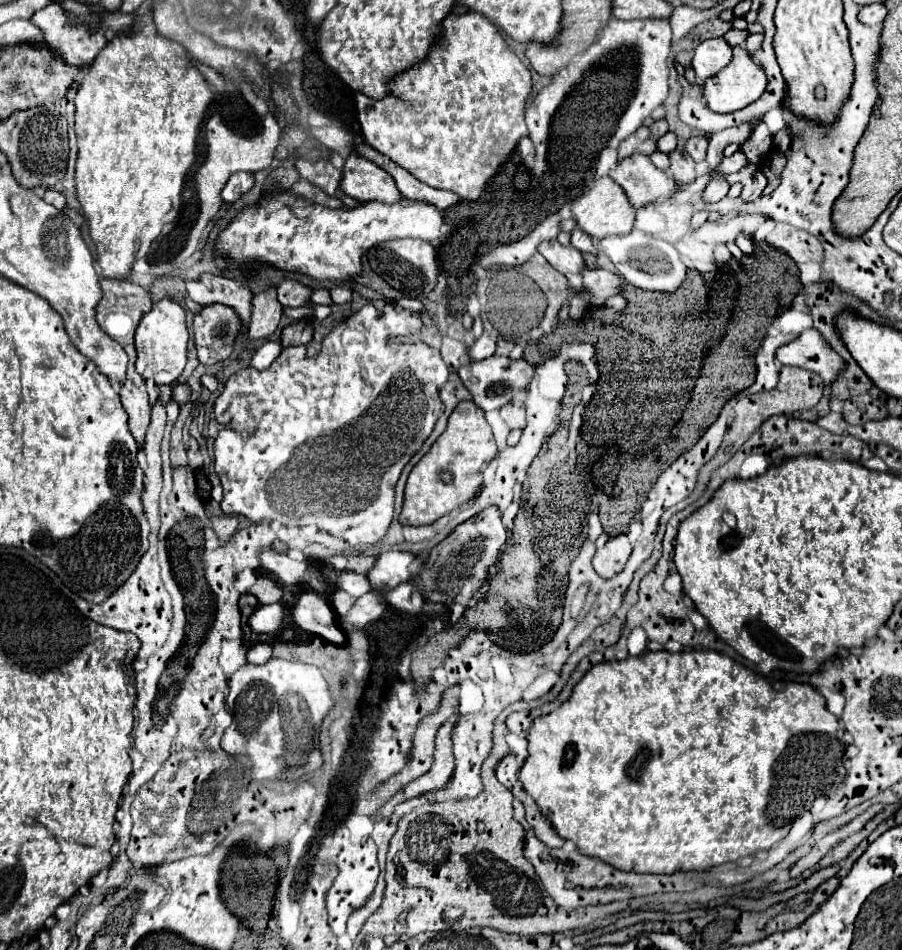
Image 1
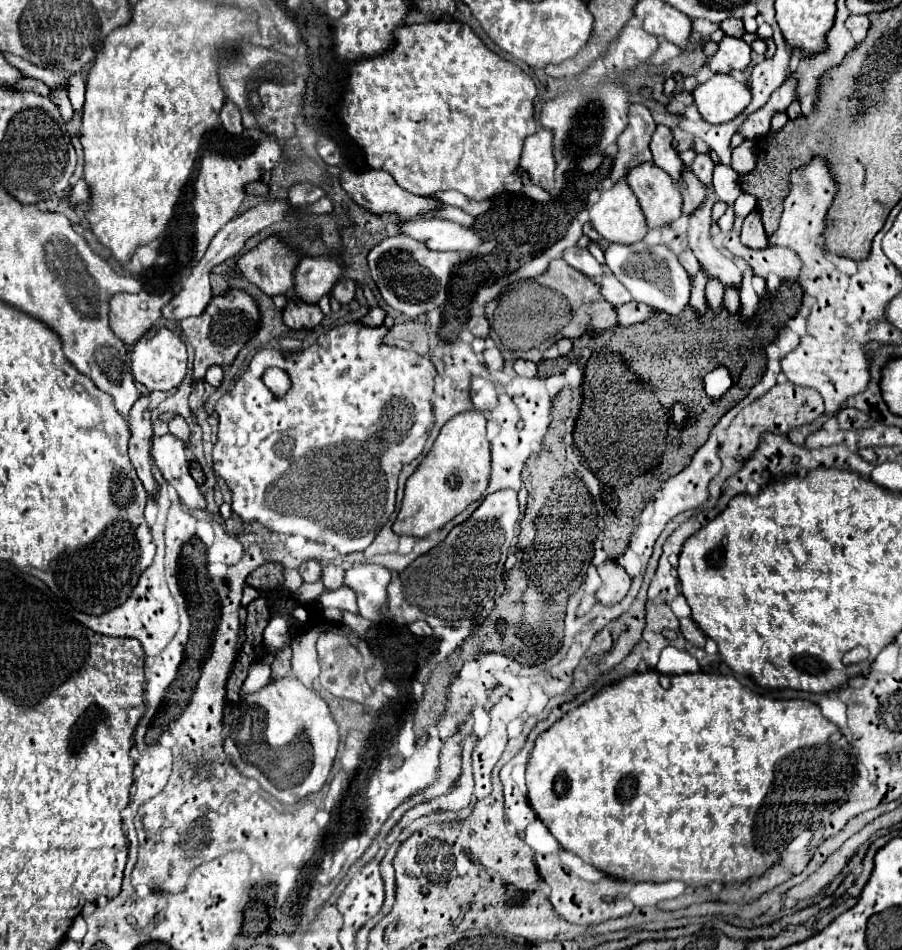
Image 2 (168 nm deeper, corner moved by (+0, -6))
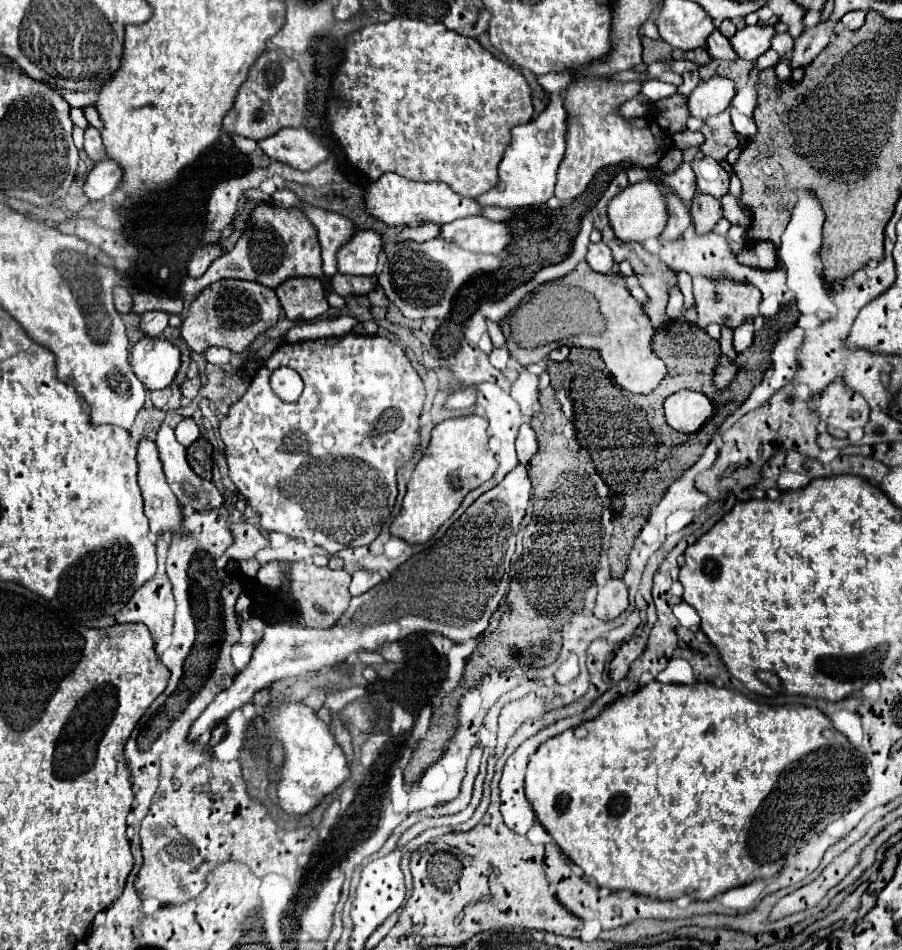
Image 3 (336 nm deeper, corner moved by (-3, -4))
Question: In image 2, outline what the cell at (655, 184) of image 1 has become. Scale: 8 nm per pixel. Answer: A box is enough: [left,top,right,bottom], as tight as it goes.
[625,162,681,228]

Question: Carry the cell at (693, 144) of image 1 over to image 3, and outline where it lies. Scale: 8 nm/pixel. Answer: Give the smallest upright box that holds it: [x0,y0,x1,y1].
[692,158,730,198]

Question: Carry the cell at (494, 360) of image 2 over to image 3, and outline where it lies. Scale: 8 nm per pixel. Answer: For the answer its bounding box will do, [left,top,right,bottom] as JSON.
[490,348,510,370]

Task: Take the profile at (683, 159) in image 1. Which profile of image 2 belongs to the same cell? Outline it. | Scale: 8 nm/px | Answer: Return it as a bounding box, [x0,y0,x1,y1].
[679,168,707,214]

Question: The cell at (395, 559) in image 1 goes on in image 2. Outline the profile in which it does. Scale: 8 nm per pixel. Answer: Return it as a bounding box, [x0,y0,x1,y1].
[343,564,393,622]

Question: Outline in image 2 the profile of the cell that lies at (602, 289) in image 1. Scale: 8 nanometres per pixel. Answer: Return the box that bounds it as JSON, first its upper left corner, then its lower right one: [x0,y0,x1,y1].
[599,276,633,306]

